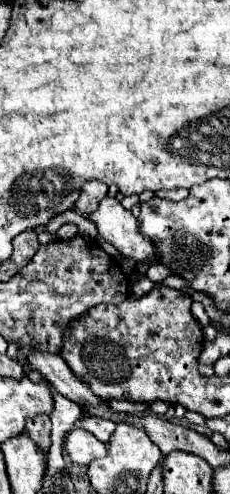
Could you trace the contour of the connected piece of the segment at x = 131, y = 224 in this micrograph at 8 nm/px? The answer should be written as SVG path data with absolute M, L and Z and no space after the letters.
M104 197L98 209L86 215L86 219L96 225L98 237L114 245L122 255L132 257L138 263L142 259L156 261L156 247L152 245L152 241L142 237L136 217L126 211L118 199Z

